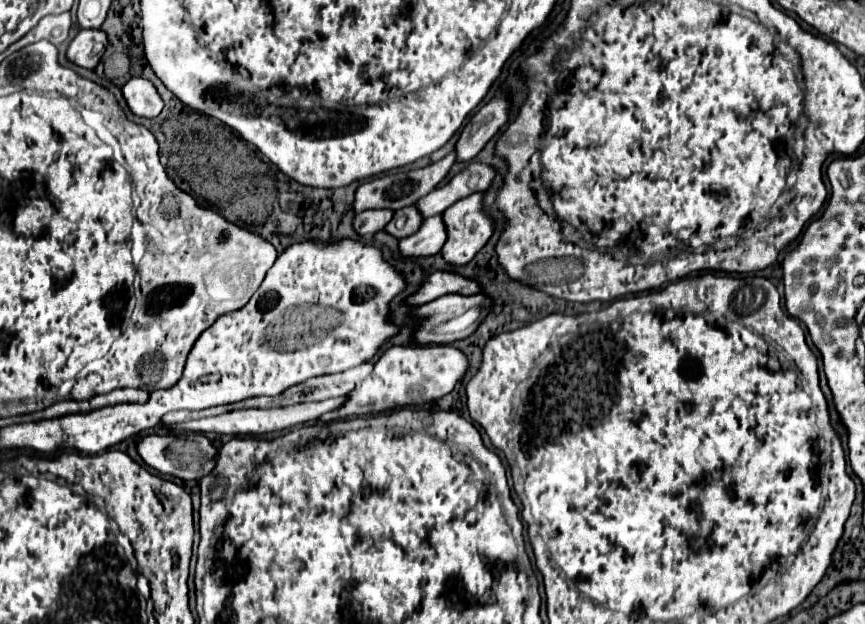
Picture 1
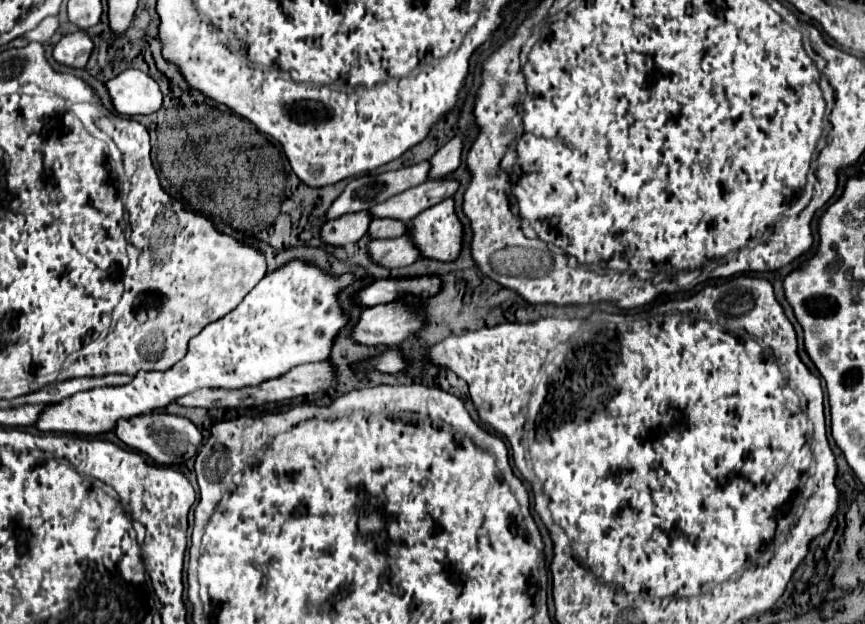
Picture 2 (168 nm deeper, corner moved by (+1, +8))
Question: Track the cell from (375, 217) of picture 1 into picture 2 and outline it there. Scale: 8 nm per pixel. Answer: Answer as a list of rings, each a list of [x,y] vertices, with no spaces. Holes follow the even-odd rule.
[[[369,210],[339,216],[337,220],[325,222],[321,238],[323,238],[323,242],[333,244],[333,246],[345,246],[349,242],[357,242],[369,230],[371,218],[373,216]]]

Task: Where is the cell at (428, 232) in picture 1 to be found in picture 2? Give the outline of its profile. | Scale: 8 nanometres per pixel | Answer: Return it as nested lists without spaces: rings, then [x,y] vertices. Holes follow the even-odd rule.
[[[409,232],[401,238],[373,240],[369,244],[369,252],[377,264],[383,264],[387,268],[403,268],[421,258],[421,252],[417,252],[417,248],[413,246]]]

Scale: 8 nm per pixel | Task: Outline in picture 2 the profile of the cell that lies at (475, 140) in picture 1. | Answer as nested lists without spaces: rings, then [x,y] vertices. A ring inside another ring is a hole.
[[[457,134],[431,158],[429,178],[445,178],[451,172],[455,172],[461,164],[461,152],[463,152],[463,134]]]

